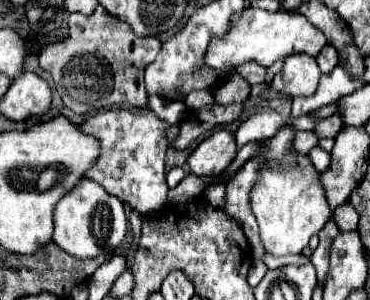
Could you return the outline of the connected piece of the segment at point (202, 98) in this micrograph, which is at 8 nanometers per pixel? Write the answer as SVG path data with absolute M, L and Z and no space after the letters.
M202 89L190 93L185 99L186 108L189 111L199 111L203 107L211 106L214 99L209 89Z

